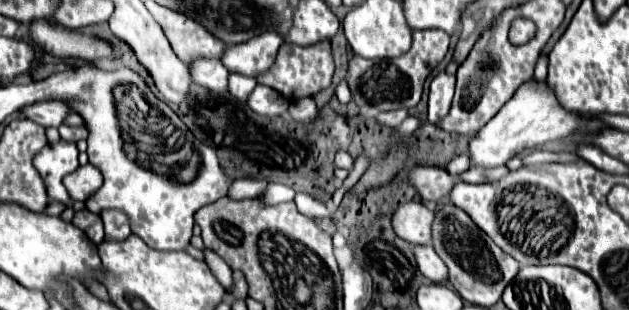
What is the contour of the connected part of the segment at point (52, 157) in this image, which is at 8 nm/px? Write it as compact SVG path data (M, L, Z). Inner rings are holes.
M59 140L55 144L47 144L33 158L35 168L39 170L45 186L47 186L47 196L65 206L71 206L71 198L61 180L63 180L63 176L67 176L75 168L79 168L77 154L79 152L77 152L75 142Z

